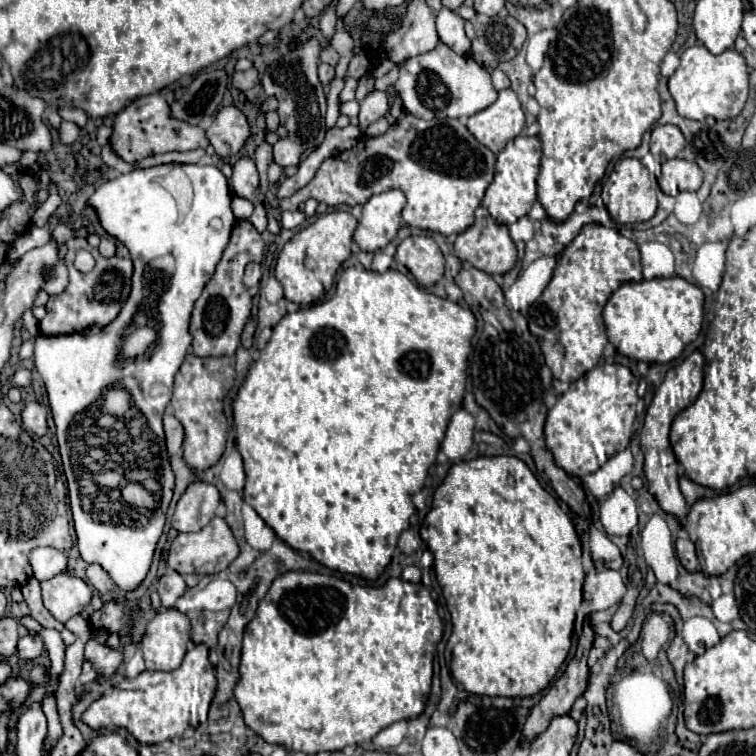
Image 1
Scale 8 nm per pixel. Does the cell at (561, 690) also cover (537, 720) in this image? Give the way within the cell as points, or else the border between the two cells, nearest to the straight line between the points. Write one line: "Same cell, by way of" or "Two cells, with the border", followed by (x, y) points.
Same cell, by way of (539, 721)

